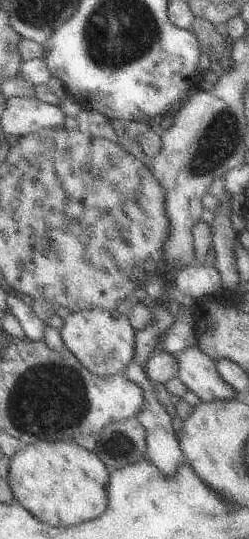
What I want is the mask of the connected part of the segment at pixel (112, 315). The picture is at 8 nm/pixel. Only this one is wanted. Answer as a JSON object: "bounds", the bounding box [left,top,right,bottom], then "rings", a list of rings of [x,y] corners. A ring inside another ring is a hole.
{"bounds":[60,308,136,377],"rings":[[[93,308],[72,312],[64,320],[65,323],[60,329],[64,346],[87,370],[100,377],[124,374],[124,370],[135,356],[136,347],[136,330],[127,315],[122,315],[116,310]]]}

